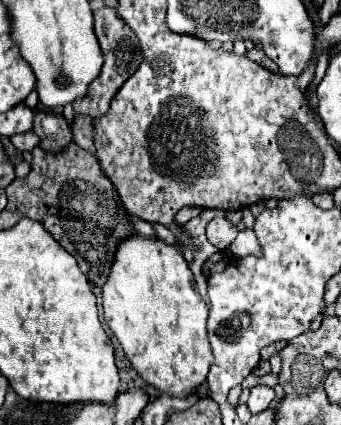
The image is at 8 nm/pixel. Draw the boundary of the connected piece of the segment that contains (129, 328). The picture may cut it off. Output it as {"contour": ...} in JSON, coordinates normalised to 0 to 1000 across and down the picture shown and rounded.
{"contour":[[[387,551],[352,565],[334,593],[323,649],[299,673],[299,720],[311,762],[358,809],[364,833],[375,838],[387,866],[434,904],[446,904],[481,927],[540,936],[604,894],[610,866],[622,856],[622,824],[604,800],[610,725],[587,687],[575,682],[569,645],[522,584],[469,560],[428,560],[416,551]]]}

